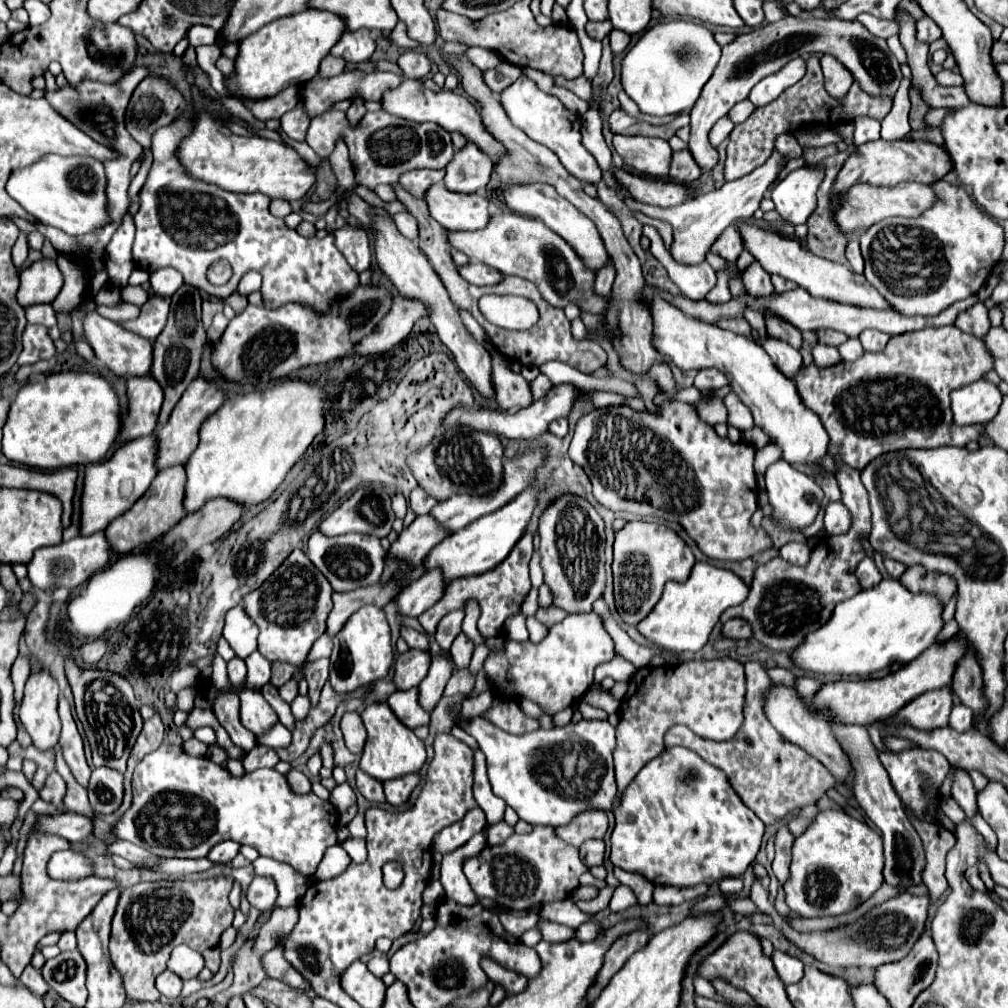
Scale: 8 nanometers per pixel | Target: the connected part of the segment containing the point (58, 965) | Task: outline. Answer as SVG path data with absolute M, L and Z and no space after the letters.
M79 951L59 953L55 959L49 959L41 969L49 987L53 987L65 1001L73 1007L83 1007L87 1001L87 963Z

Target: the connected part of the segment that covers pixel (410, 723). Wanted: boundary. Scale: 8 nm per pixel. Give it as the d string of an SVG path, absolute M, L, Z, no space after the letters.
M407 689L407 691L395 691L387 703L391 705L391 709L395 711L395 715L399 717L399 721L403 721L403 725L407 725L409 729L417 729L421 725L429 725L431 713L425 711L419 705L419 689Z

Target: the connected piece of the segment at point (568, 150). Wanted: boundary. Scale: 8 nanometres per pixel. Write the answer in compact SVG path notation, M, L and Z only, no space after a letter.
M519 77L513 85L509 85L499 95L499 101L501 101L507 117L511 119L511 123L515 127L519 127L529 139L551 149L559 157L561 165L573 177L577 177L583 183L593 183L593 185L597 185L601 181L601 169L599 169L595 157L589 151L585 151L581 145L581 133L579 133L581 117L573 115L555 95L541 91L533 79Z

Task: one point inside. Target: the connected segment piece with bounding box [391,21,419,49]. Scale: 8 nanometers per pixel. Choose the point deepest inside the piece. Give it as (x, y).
(399, 36)

